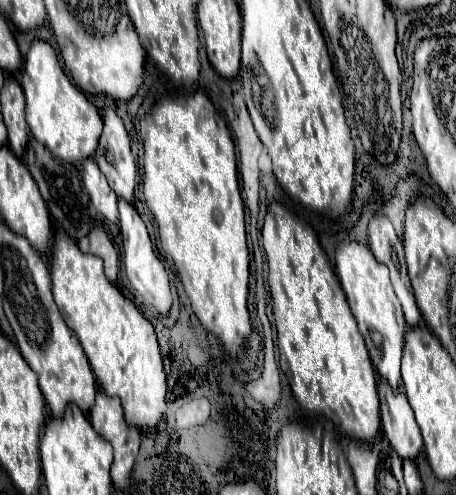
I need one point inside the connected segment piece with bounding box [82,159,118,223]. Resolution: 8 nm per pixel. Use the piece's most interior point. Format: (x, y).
(102, 197)

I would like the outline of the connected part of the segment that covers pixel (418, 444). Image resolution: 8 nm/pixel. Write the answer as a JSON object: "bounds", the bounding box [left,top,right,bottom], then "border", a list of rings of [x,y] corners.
{"bounds":[378,381,422,459],"border":[[[378,381],[380,395],[380,411],[382,411],[382,431],[394,451],[402,459],[416,459],[422,451],[422,435],[414,419],[414,411],[400,389],[400,393],[392,393],[386,381]]]}

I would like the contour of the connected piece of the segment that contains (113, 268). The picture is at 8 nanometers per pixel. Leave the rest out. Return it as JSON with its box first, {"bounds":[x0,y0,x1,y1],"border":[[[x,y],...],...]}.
{"bounds":[88,227,118,281],"border":[[[96,227],[88,233],[88,241],[90,241],[90,253],[98,255],[104,261],[104,273],[110,281],[116,281],[118,275],[118,251],[112,245],[110,237],[104,233],[104,229]]]}

